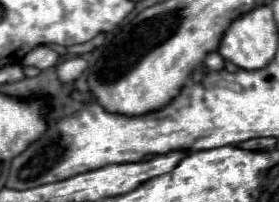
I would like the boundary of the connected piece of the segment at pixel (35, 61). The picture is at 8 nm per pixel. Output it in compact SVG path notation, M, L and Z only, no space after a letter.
M43 45L43 47L35 47L33 51L29 51L21 63L29 67L37 67L37 69L49 69L59 63L59 55L51 47Z

